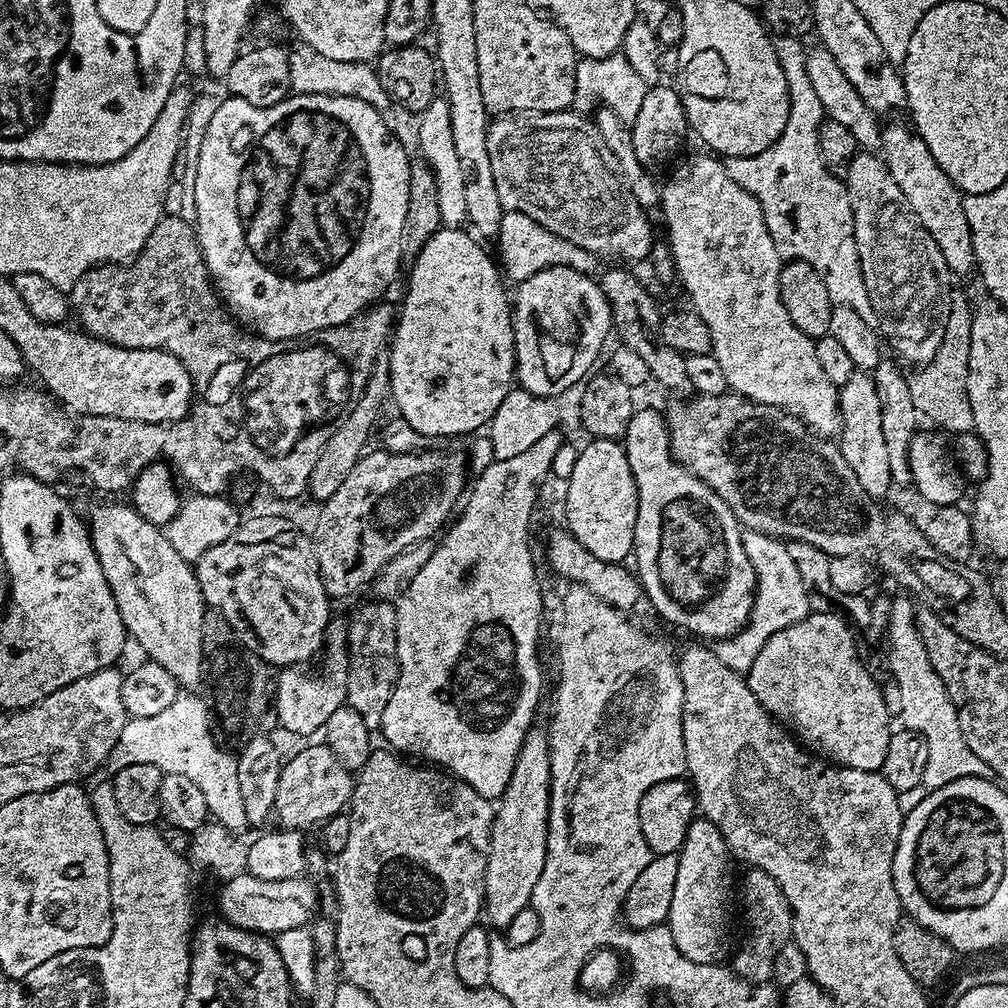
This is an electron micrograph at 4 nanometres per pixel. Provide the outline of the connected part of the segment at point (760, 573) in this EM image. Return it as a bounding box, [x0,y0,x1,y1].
[714,531,810,674]

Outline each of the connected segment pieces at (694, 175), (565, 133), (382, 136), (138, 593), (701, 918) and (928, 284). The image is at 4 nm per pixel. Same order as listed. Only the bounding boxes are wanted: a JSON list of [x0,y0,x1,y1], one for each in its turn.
[[659,155,840,438],[486,110,654,262],[194,94,410,340],[90,504,206,690],[666,818,728,965],[843,150,954,365]]

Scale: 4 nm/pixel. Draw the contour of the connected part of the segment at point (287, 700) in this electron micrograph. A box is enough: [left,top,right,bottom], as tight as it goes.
[274,619,348,736]

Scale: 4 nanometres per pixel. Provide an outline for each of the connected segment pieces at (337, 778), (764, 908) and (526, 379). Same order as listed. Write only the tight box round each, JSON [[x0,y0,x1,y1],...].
[[274,744,353,830],[730,868,792,984],[511,268,613,397]]

